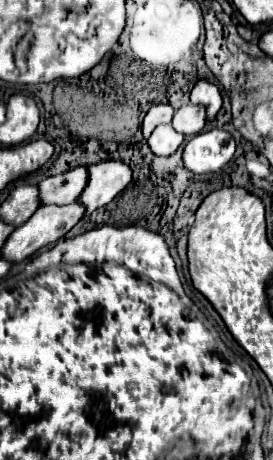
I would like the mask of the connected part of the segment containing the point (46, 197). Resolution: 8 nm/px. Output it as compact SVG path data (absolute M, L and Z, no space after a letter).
M78 166L64 174L46 178L44 182L38 184L40 206L48 206L48 204L64 206L64 204L74 202L76 196L80 196L80 192L84 190L86 178L88 178L88 172L84 166Z

